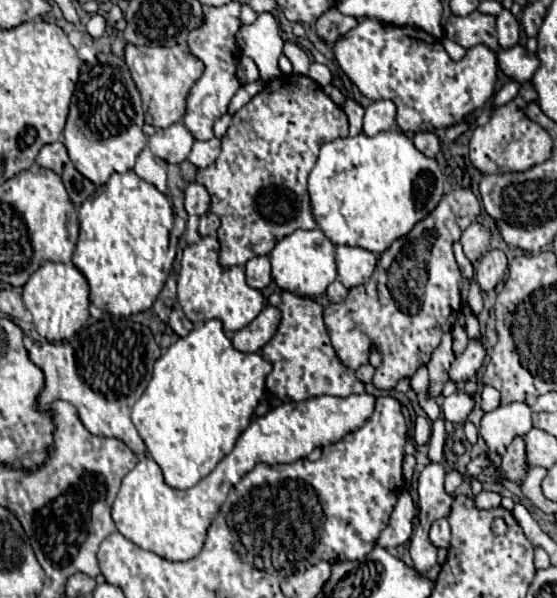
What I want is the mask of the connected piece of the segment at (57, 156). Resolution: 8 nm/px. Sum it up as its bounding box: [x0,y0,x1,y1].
[37,142,69,174]

